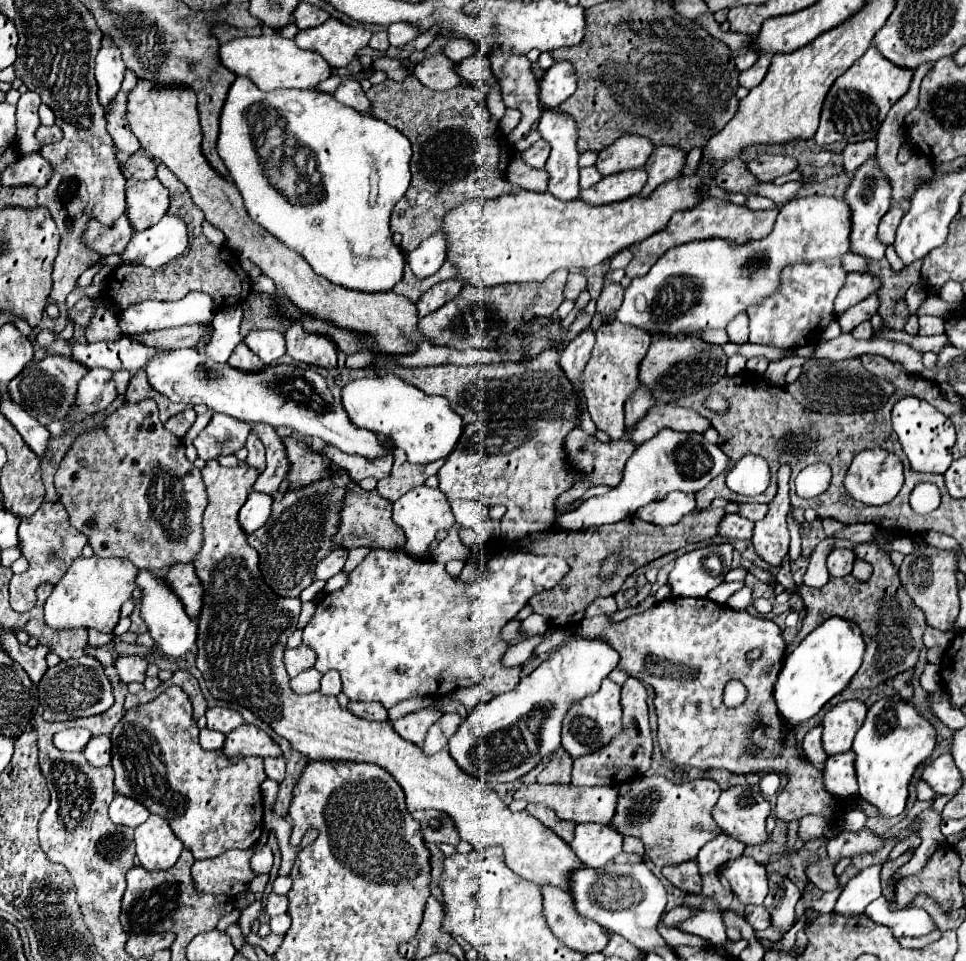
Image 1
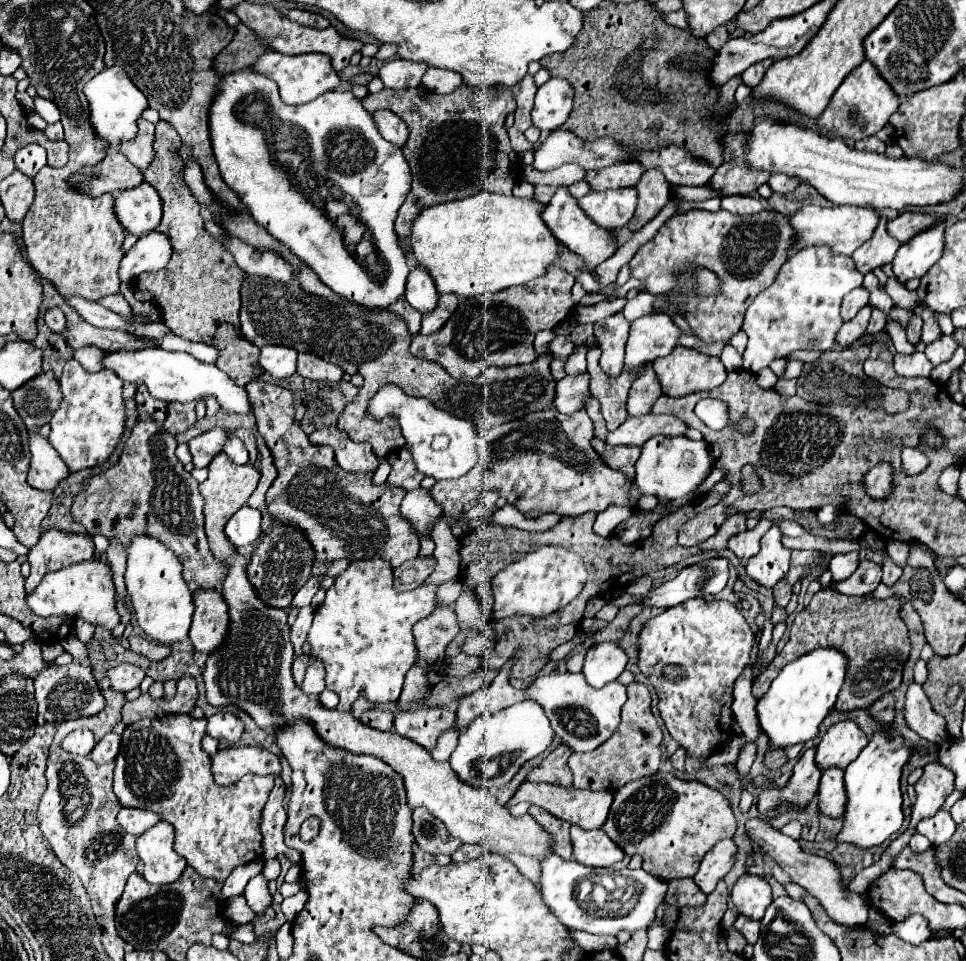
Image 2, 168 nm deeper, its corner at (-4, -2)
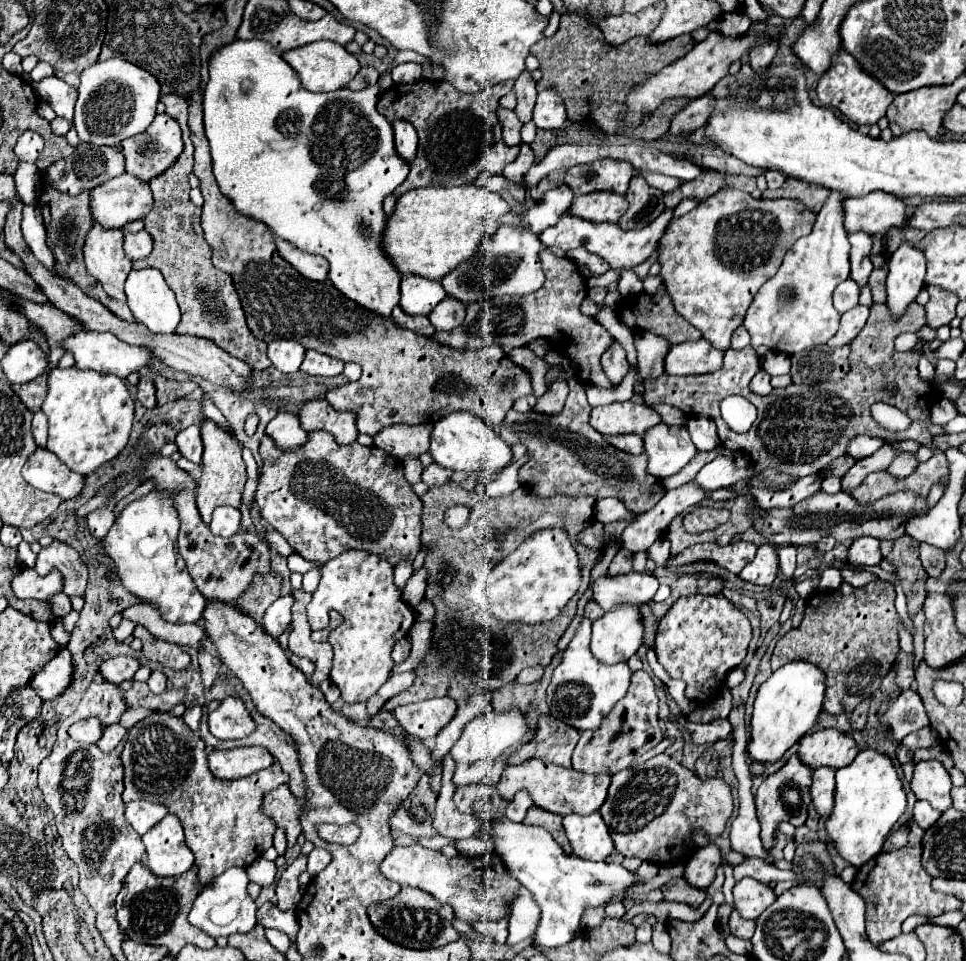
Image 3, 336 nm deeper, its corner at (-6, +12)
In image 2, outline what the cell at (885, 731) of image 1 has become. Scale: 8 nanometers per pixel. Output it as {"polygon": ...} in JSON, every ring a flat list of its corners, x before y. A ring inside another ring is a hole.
{"polygon":[[883,724,881,730,871,736,869,744,861,750,857,760,845,768,847,806,845,806,845,826,837,836,839,842,851,842,859,848,871,848,871,846,883,844,891,834,895,834,901,828,901,824,903,824,903,810,901,810,903,796,899,792,899,784,901,784,903,766,909,762,911,754,913,754,913,748,907,746,905,736,893,724]]}

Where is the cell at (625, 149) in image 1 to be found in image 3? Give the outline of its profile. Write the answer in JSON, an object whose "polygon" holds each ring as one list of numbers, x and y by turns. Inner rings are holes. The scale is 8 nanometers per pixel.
{"polygon":[[603,158,591,164,579,164,569,168,563,174,563,184,567,184,575,196,603,190,625,194,633,170,635,168,629,162]]}

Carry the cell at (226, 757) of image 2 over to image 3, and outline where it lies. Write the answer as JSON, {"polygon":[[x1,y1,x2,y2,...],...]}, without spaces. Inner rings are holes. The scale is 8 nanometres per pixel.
{"polygon":[[259,746,235,748,229,752,211,752,209,770,221,780,239,780,273,764,273,756]]}

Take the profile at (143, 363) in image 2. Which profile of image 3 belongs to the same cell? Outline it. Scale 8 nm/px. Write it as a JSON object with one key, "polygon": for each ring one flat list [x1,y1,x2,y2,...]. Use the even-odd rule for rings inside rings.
{"polygon":[[77,332,61,342,61,348,65,352,71,352,75,358,75,368,79,370,95,370,101,374,115,374,119,378,127,378,131,372,139,372,145,368,149,360,155,360,155,356,143,348,143,346,129,346,127,342,121,342,109,332]]}

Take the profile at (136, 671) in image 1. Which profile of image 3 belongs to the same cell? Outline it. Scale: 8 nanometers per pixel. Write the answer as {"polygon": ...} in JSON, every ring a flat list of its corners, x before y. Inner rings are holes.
{"polygon":[[115,656,99,666,99,674,111,684,121,684,125,680,131,680,139,666,139,660,133,656]]}

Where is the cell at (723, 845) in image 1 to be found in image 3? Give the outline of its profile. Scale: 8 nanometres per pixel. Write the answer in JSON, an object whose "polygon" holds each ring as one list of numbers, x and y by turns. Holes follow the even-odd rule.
{"polygon":[[715,844,699,848,685,864,685,880,693,888,707,888,713,878,715,870,721,866,721,850]]}

